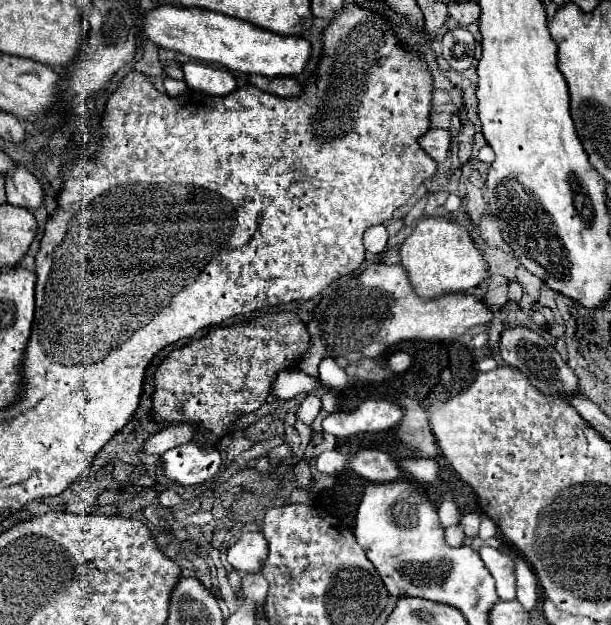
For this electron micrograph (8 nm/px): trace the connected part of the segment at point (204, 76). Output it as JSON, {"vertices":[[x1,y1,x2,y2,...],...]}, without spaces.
{"vertices":[[185,63,183,75,189,89,197,89,207,95,227,95,237,85,235,77,227,69,215,69,205,63]]}

